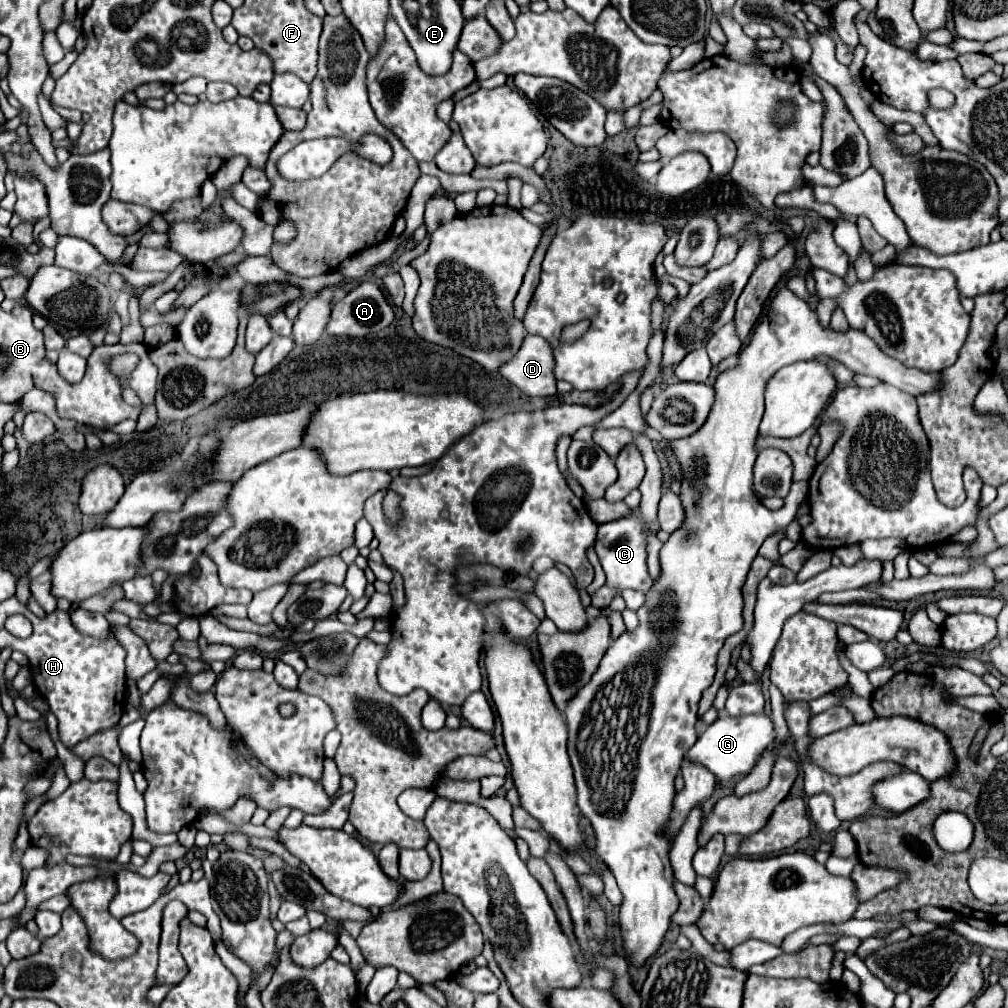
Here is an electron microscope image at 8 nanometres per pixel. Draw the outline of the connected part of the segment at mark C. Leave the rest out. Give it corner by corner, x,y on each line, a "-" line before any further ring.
639,515
623,517
623,519
617,519
617,521
609,521
609,523
599,525
595,551
599,555
603,571
607,575
605,585
591,595
591,601
593,601
595,607
609,607
611,599
619,593
619,589
629,587
629,589
637,589
637,591
647,591
651,587
651,577
647,573
647,563
645,563
645,557
647,557
645,535
643,535

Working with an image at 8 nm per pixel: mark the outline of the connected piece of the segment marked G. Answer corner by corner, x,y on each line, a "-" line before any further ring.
719,715
715,723
711,723
695,741
695,745
689,747
685,753
685,761
699,763
707,767
717,781
733,781
739,775
749,773
749,769
755,765
757,757
773,743
773,723
767,715
749,715
749,717
727,717

